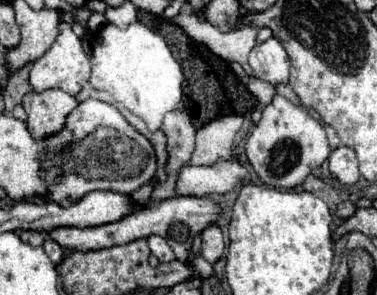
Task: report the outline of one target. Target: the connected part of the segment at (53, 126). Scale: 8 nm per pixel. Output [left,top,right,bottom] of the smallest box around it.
[22,89,78,139]

